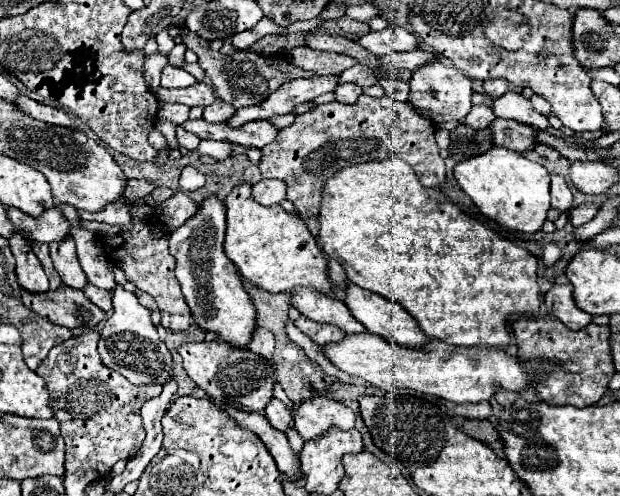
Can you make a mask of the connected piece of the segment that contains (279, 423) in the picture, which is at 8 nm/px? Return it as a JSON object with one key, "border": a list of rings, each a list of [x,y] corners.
{"border":[[[273,398],[273,400],[267,404],[265,416],[267,416],[267,420],[269,420],[277,430],[281,430],[281,432],[285,432],[285,430],[291,426],[291,420],[293,420],[291,410],[289,410],[281,400],[277,400],[277,398]]]}

